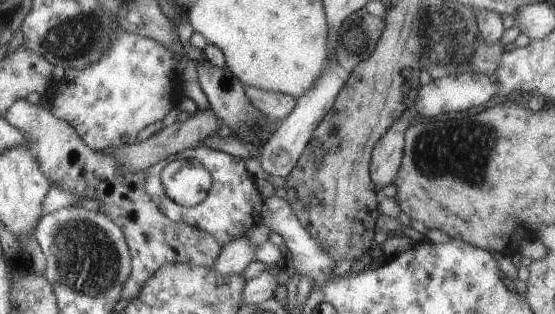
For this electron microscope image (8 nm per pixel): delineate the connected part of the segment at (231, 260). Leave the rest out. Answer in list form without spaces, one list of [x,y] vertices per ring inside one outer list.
[[[244,233],[221,247],[212,265],[213,270],[219,274],[241,273],[254,254],[255,247],[250,245]]]

